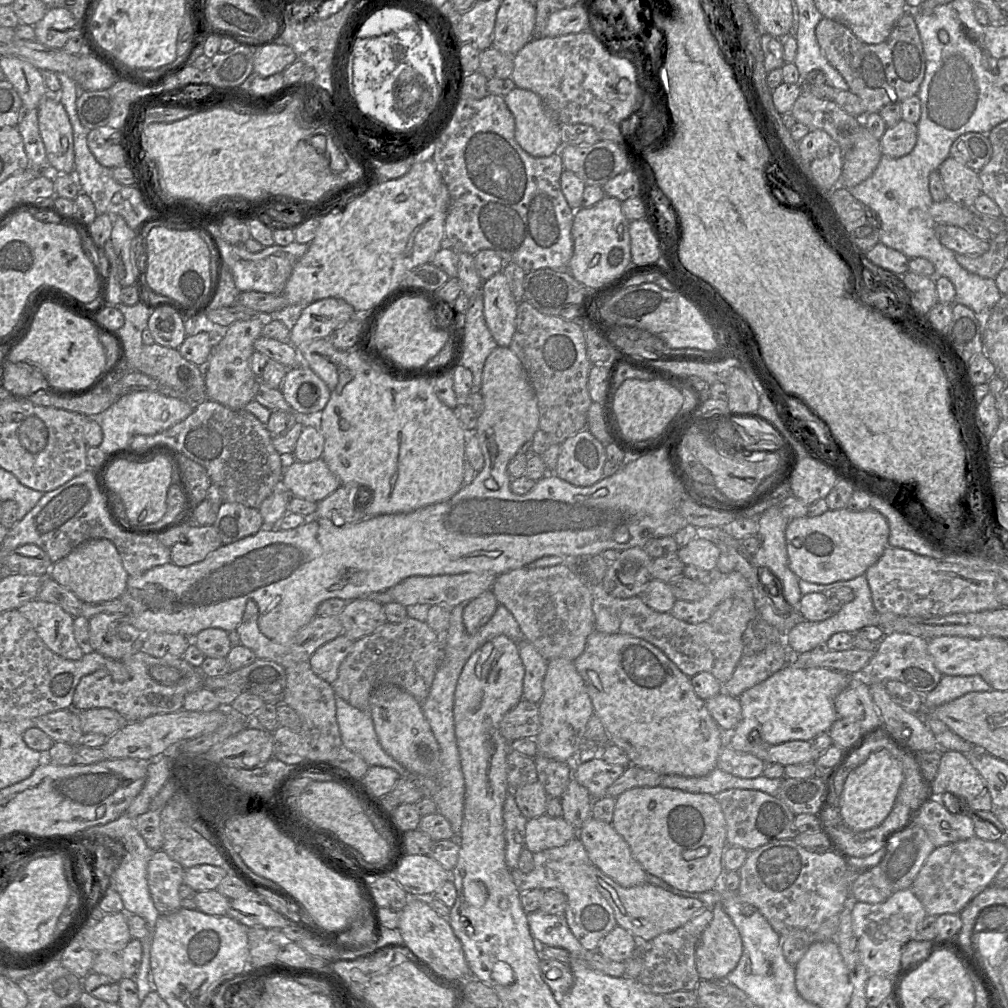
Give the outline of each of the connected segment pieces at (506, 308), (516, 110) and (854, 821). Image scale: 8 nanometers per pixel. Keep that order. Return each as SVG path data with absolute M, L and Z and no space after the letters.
M502 271L483 282L482 296L488 329L499 347L509 347L516 331L519 303Z
M515 87L504 96L515 121L515 140L535 158L549 157L561 145L560 123L549 113L539 95Z
M888 750L871 753L845 780L840 796L840 814L844 825L855 832L879 826L891 812L902 781L902 767Z

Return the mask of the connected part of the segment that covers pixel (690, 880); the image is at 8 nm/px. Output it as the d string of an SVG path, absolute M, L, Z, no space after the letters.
M661 786L631 788L615 798L611 824L628 843L633 857L648 874L679 891L704 893L714 890L724 870L723 854L728 847L726 819L715 796Z

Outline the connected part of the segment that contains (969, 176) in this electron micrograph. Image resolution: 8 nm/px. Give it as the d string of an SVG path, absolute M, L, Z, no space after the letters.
M951 156L947 157L937 170L948 199L963 207L974 208L976 198L982 193L979 172Z

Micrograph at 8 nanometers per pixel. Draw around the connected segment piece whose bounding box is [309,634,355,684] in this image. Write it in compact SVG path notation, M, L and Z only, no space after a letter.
M341 634L319 647L309 660L313 672L330 684L335 682L339 667L352 651L354 642Z

